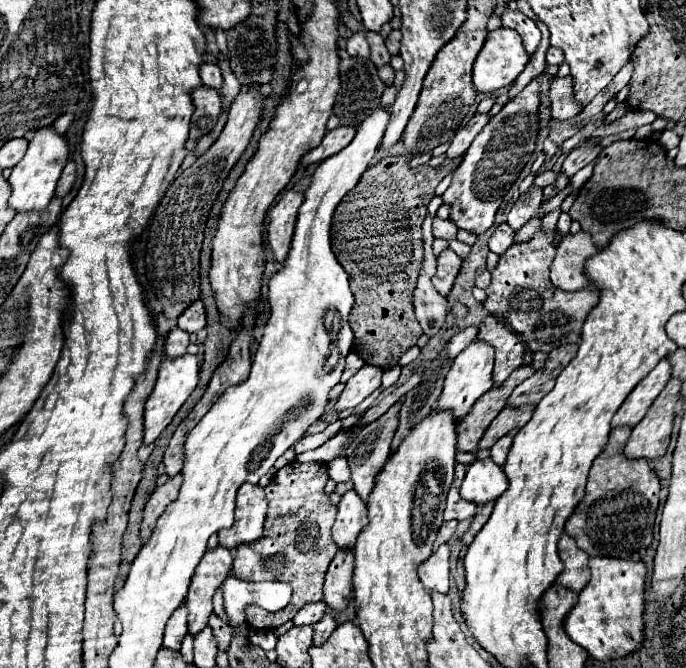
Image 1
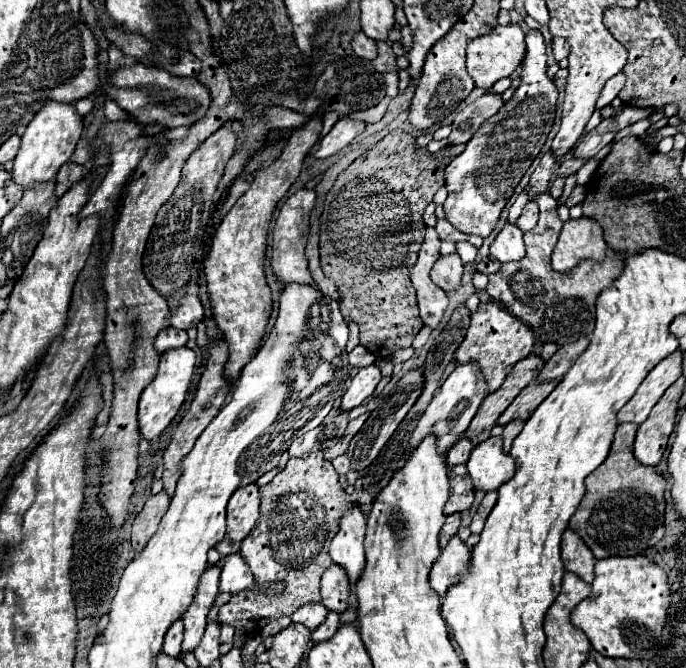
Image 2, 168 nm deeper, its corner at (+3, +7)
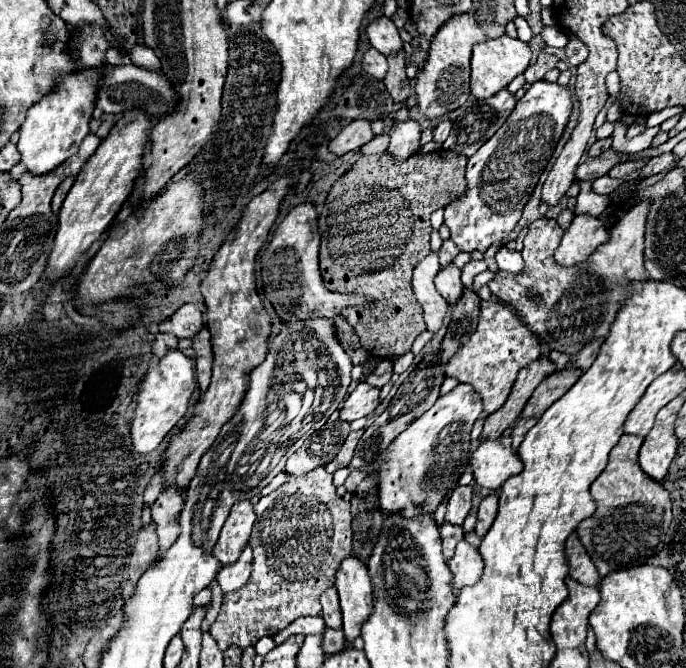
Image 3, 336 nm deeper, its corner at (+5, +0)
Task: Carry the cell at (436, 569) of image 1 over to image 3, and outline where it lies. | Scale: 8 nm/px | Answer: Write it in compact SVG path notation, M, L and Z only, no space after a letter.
M466 540L458 542L456 554L448 560L448 566L452 572L452 588L456 592L464 586L476 584L476 580L480 580L482 568L484 568L480 552L474 546L470 546Z

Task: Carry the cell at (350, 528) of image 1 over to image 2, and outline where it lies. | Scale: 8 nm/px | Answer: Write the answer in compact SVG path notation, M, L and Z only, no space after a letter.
M354 507L342 517L340 531L330 543L330 557L336 565L340 565L346 571L352 591L366 565L364 533L366 533L366 515L358 507Z

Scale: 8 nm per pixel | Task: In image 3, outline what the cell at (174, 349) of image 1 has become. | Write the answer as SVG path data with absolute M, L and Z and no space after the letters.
M158 334L156 336L156 342L152 346L152 352L158 356L158 358L164 358L170 350L176 350L178 348L178 338L176 336L170 336L170 334Z

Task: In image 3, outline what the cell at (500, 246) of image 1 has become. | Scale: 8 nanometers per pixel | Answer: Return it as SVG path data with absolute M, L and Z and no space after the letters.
M502 246L498 252L496 252L496 264L500 270L506 270L506 272L520 272L524 268L524 260L522 260L522 254L518 250L508 250L506 246Z

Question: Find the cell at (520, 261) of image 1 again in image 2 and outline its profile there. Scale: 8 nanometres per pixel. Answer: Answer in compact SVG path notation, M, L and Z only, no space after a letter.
M548 193L538 195L534 201L540 205L540 219L532 231L524 233L526 257L514 263L504 263L498 273L488 275L490 283L486 291L514 317L528 323L542 343L566 345L584 335L592 335L596 323L596 297L620 275L624 259L620 251L614 251L614 255L606 257L600 263L582 261L582 265L576 265L576 269L568 273L556 273L550 265L550 255L564 225L556 213L558 201Z

